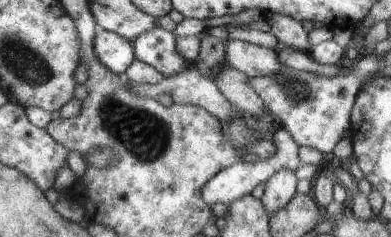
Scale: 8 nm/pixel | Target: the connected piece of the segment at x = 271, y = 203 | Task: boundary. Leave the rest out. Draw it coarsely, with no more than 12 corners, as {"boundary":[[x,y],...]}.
{"boundary":[[276,171],[259,201],[268,216],[297,193],[296,173]]}

